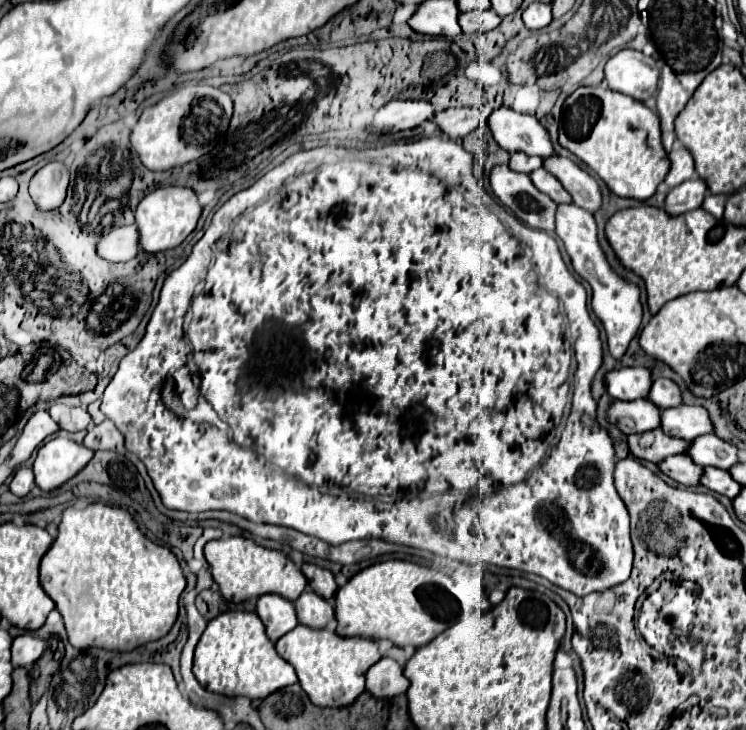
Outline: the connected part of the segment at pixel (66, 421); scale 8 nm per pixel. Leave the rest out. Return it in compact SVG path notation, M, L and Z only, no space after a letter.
M52 403L50 415L66 431L84 431L92 425L92 417L84 407L66 407L66 405Z

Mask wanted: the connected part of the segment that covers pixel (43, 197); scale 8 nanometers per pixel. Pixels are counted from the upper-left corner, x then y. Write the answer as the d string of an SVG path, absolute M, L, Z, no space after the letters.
M52 161L36 171L30 181L30 197L34 199L36 207L42 211L58 209L66 197L68 179L68 171L60 161Z

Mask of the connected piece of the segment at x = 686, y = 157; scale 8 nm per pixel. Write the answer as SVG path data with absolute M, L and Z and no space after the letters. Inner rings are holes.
M674 141L672 145L672 151L668 153L668 159L670 159L670 171L664 179L664 183L668 187L676 187L688 179L694 177L694 161L692 161L692 155L684 149L684 145L680 141Z

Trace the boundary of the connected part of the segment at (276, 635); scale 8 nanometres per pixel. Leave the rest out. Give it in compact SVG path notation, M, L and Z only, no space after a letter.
M262 595L258 599L256 613L266 627L270 641L274 643L298 625L294 605L280 595Z

